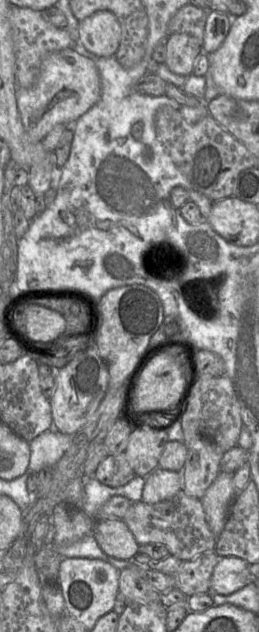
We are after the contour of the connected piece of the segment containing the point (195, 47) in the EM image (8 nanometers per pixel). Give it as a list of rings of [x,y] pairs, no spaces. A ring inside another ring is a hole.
[[[174,33],[167,37],[165,45],[167,68],[177,75],[193,74],[194,64],[203,53],[203,42],[186,33]]]

